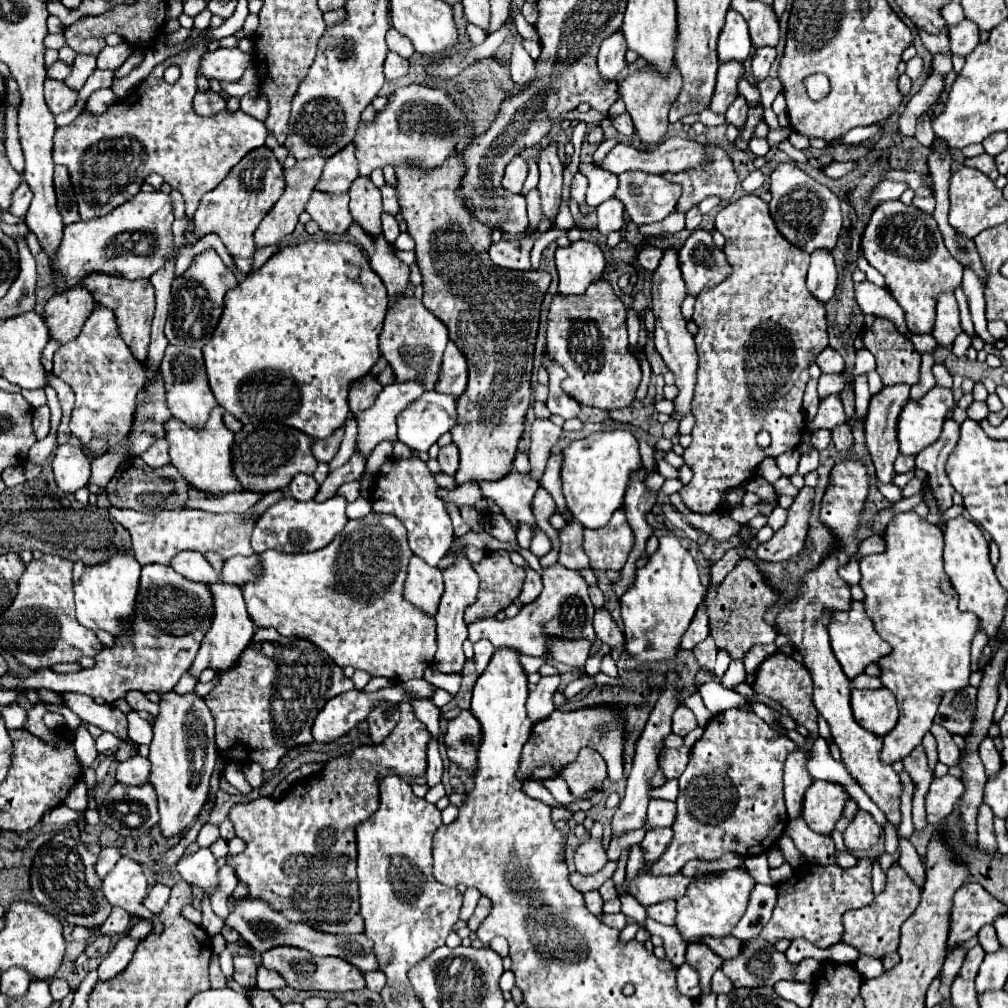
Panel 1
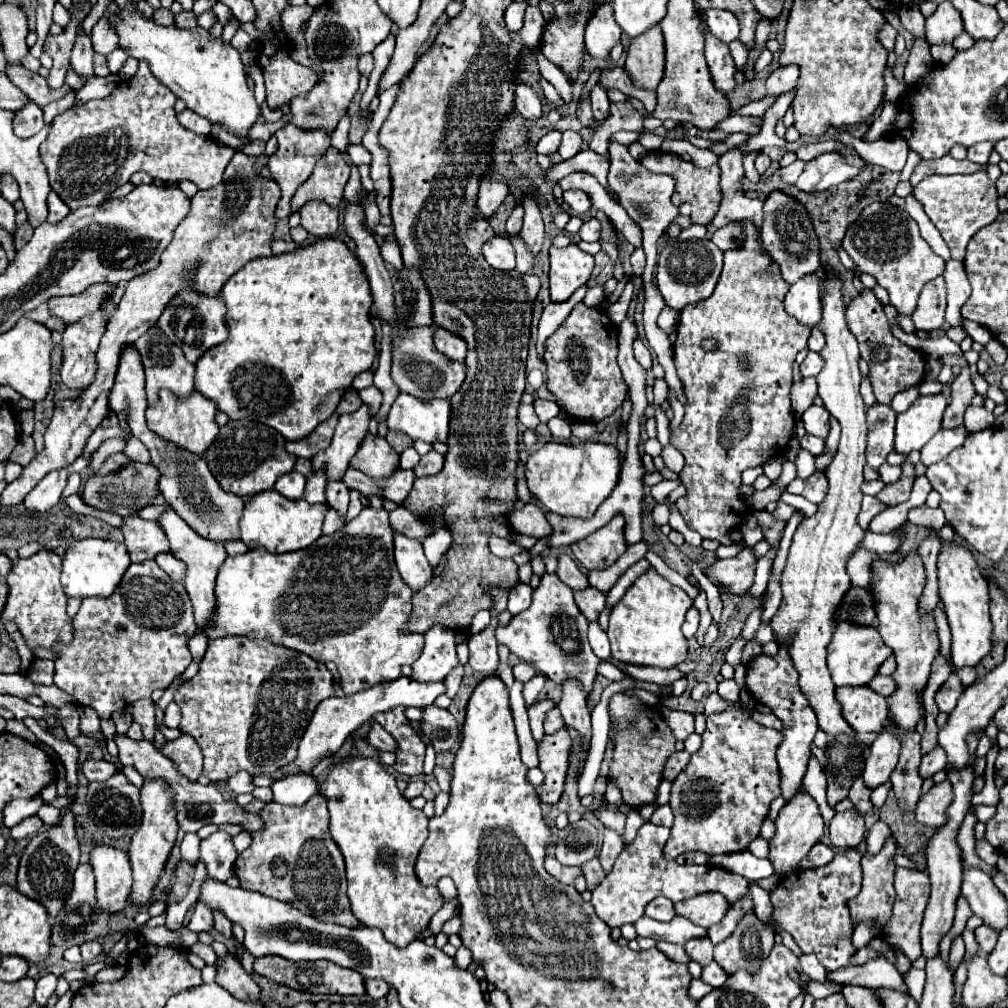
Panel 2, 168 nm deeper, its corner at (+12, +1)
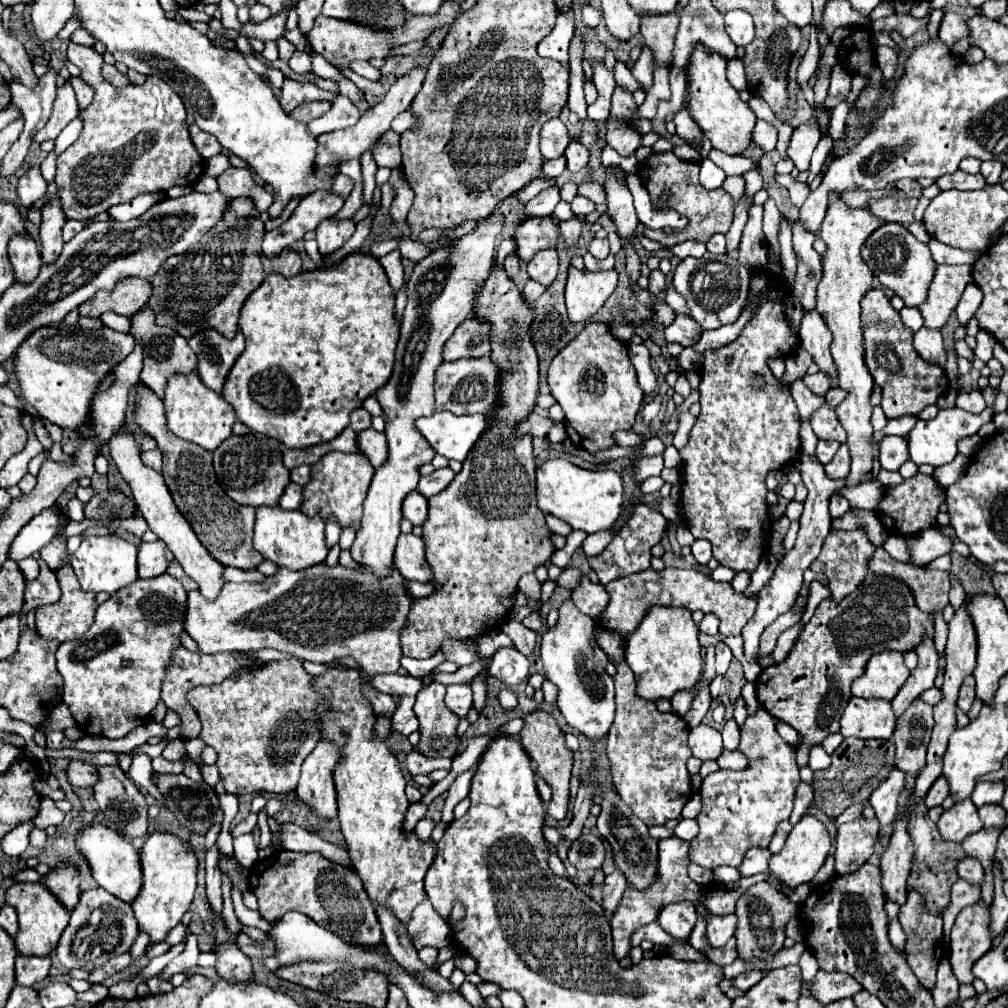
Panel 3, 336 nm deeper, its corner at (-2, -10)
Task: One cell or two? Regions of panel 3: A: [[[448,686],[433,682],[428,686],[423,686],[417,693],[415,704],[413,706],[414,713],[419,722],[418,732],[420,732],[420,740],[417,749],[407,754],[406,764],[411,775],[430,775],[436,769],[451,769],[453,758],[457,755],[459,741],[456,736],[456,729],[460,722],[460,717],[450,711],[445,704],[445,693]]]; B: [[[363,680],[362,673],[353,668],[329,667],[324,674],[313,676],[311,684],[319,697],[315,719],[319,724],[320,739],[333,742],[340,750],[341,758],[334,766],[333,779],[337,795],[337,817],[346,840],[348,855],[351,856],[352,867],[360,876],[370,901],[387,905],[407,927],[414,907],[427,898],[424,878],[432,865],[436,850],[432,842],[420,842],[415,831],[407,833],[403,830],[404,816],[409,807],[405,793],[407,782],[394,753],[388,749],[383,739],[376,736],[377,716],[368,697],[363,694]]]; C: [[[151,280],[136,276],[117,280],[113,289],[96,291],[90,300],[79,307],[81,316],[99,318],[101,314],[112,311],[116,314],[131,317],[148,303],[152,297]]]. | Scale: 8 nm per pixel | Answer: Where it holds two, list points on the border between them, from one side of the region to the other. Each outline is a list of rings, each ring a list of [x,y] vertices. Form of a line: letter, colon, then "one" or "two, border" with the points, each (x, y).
A: two, border (417, 749), (423, 755), (449, 757), (452, 759)
B: one
C: one

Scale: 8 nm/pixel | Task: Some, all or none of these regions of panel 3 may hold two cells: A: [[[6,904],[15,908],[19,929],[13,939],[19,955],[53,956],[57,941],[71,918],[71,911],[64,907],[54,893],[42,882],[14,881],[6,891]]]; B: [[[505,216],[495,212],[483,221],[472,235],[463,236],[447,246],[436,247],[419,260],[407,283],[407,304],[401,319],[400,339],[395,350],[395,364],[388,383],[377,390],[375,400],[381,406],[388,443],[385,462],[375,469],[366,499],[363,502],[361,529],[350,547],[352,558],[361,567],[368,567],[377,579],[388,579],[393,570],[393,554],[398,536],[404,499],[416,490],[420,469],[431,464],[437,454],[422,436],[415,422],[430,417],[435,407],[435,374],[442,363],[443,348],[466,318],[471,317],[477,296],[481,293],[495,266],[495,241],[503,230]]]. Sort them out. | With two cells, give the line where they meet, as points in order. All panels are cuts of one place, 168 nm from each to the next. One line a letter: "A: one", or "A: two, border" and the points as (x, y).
A: one
B: one

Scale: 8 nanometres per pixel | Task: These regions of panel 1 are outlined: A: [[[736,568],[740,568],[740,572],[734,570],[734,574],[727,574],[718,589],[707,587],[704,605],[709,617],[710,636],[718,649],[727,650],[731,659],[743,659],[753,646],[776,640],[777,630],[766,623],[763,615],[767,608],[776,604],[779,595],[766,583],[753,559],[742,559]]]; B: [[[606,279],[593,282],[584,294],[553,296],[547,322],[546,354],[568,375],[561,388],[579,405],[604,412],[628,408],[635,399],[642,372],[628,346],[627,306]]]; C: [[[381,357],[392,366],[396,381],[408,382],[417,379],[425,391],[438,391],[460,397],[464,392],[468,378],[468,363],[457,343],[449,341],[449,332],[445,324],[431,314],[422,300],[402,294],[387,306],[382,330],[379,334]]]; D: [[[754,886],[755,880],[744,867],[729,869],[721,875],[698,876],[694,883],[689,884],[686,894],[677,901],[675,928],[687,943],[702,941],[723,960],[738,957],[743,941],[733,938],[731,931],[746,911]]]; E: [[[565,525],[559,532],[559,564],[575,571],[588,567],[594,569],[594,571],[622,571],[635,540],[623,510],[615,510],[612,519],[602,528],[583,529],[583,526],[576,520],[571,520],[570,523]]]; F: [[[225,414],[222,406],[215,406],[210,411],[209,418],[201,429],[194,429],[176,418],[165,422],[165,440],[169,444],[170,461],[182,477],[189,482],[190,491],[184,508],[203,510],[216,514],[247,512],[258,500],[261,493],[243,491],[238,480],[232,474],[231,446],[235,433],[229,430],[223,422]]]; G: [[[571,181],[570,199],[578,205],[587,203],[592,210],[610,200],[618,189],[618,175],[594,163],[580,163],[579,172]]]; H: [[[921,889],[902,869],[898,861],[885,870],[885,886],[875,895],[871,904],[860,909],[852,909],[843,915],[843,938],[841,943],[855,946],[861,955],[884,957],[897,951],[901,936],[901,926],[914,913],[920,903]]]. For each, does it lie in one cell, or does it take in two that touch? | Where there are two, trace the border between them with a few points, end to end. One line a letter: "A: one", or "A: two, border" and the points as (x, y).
A: one
B: one
C: two, border (449, 341), (445, 345), (442, 354), (441, 368), (435, 390)
D: two, border (730, 935), (722, 937), (705, 936), (701, 940)
E: two, border (583, 529), (581, 548), (588, 558), (589, 566)
F: two, border (190, 488), (197, 489), (208, 496), (234, 492), (236, 490), (242, 491)
G: two, border (579, 172), (585, 176), (588, 183), (584, 197), (585, 202)
H: one

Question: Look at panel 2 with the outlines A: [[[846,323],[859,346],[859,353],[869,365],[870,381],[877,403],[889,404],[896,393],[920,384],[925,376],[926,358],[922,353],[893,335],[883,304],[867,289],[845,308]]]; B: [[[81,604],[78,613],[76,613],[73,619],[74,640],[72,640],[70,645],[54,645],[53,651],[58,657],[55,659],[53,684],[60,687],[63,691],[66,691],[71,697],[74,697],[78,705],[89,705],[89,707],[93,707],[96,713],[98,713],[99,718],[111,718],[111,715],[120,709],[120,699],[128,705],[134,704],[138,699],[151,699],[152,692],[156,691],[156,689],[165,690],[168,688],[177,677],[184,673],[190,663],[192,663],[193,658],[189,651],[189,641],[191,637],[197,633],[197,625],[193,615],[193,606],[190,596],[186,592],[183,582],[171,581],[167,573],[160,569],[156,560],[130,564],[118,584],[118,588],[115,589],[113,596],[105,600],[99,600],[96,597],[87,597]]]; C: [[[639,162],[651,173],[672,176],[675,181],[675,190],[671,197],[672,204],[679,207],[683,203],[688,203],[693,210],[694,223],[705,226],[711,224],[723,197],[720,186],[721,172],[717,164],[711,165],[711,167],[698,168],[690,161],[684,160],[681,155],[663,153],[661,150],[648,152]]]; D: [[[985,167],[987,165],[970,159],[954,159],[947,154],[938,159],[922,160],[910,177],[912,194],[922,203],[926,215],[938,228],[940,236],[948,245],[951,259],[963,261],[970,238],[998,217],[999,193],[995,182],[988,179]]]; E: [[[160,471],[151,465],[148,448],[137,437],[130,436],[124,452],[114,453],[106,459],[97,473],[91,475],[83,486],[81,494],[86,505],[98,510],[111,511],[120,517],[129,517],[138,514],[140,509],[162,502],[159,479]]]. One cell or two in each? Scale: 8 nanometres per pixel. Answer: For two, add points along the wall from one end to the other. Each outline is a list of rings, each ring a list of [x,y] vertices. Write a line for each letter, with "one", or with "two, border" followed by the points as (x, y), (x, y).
A: one
B: one
C: one
D: two, border (984, 170), (979, 169), (972, 173), (929, 174), (913, 188)
E: two, border (123, 452), (134, 461), (150, 464)

